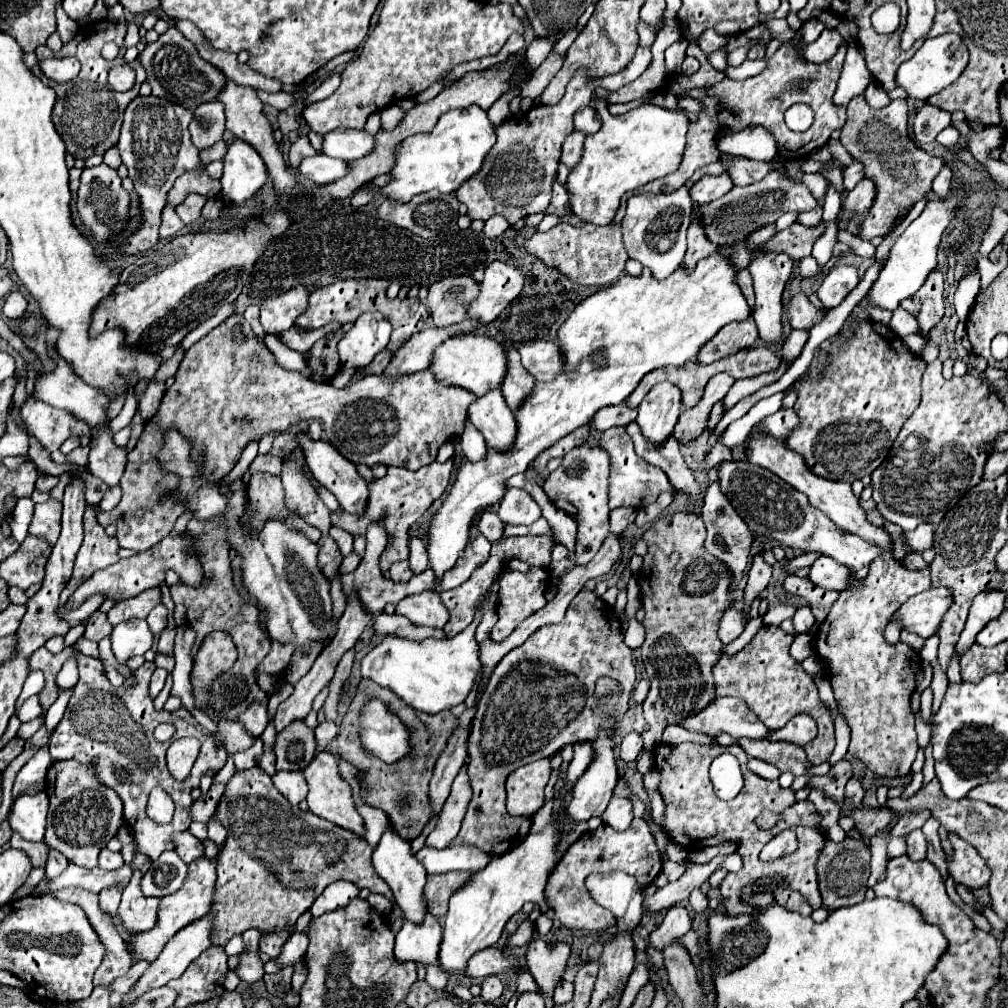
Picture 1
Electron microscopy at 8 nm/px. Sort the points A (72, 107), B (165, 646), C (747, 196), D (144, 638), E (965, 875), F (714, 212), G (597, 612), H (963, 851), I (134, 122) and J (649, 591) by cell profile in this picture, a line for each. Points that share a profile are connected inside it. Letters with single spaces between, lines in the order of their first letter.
A
B
C F
D
E H
G
I
J

